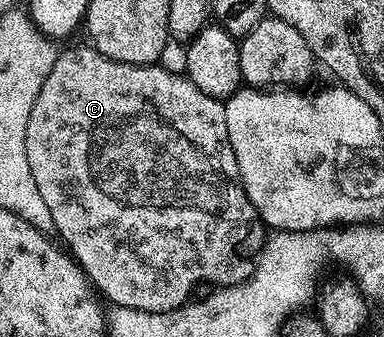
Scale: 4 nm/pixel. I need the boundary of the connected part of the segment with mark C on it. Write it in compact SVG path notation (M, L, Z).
M84 44L77 45L74 49L62 48L58 52L51 67L51 75L43 79L43 91L39 91L39 95L33 99L25 132L27 167L31 167L35 187L39 187L39 195L43 195L47 211L51 211L56 236L63 242L64 248L88 275L94 290L106 302L109 300L110 306L118 309L172 313L186 304L194 296L193 288L204 281L213 285L209 287L230 287L248 280L253 275L255 262L267 237L266 234L249 233L258 216L251 199L247 199L247 191L243 191L235 151L229 142L224 104L218 98L203 95L203 91L199 91L199 87L195 87L195 83L191 83L180 72L162 69L160 64L128 65L103 55L92 44Z

